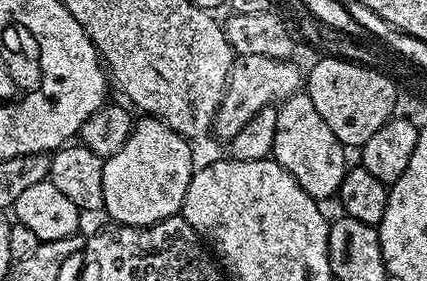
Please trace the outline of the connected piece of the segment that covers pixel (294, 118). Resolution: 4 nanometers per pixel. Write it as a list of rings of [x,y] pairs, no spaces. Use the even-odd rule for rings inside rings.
[[[299,93],[282,100],[276,117],[276,141],[272,157],[298,182],[304,193],[319,201],[325,201],[329,195],[330,198],[337,196],[338,186],[344,181],[348,170],[346,155],[347,148],[342,146],[336,133],[328,129],[316,105],[312,105],[312,97]]]

